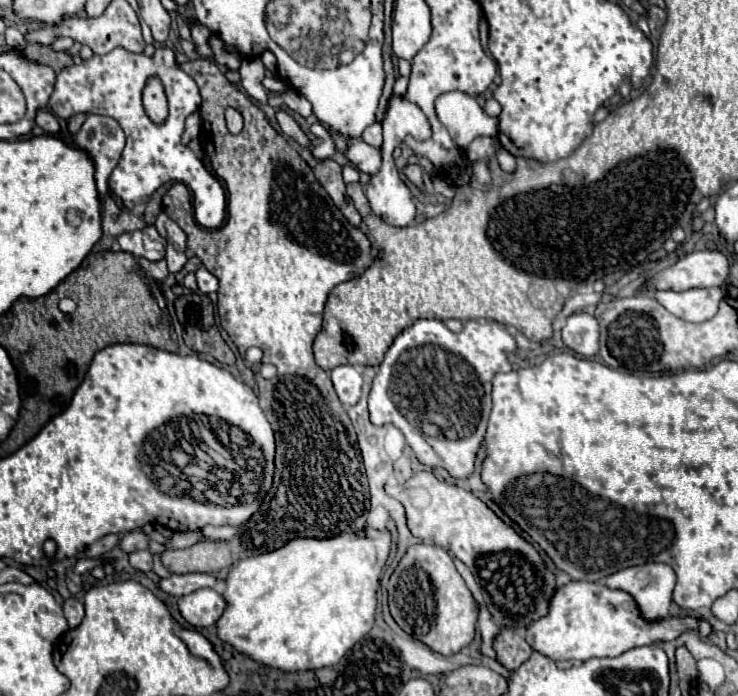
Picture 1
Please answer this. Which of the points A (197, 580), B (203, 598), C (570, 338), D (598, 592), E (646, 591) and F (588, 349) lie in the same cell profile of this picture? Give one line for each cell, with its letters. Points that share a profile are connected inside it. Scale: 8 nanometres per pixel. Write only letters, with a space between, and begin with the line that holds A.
A
B
C F
D
E

